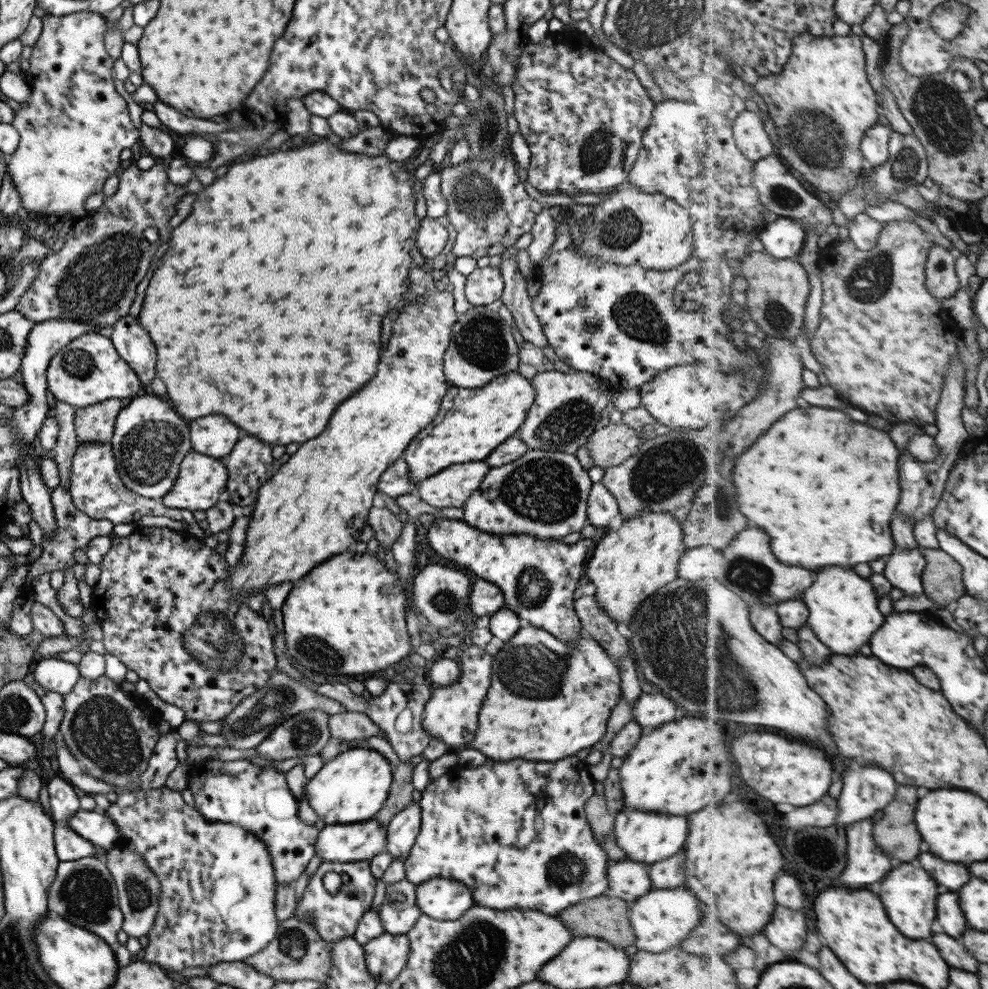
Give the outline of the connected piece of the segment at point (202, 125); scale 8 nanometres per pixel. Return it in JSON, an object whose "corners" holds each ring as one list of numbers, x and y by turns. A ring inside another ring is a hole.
{"corners":[[160,101,155,102,153,106,154,113,156,113,160,122,176,133,192,133,194,135,198,134,198,132,218,133,233,127,233,124,229,121,217,124,209,120,190,118]]}

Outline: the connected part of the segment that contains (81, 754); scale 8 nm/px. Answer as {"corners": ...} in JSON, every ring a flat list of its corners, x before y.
{"corners":[[106,676,94,680,80,677,74,688,63,696,64,718,59,726,59,733,69,752,84,766,86,774,104,780,124,791,140,789,140,776,149,766,150,756,160,740,159,722,161,718,154,709,135,696,122,691,120,684]]}

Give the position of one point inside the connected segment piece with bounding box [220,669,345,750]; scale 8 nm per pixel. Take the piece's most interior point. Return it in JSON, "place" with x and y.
{"place":[251,722]}

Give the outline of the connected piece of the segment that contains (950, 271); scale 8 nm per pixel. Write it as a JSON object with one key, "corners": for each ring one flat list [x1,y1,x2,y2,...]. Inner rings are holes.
{"corners":[[936,245,927,265,928,289,942,304,959,295,962,280,956,272,956,256,950,249]]}

